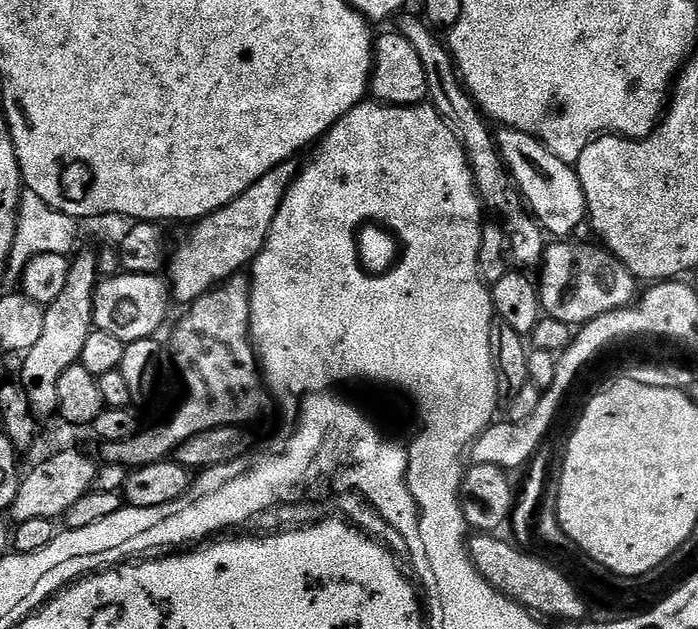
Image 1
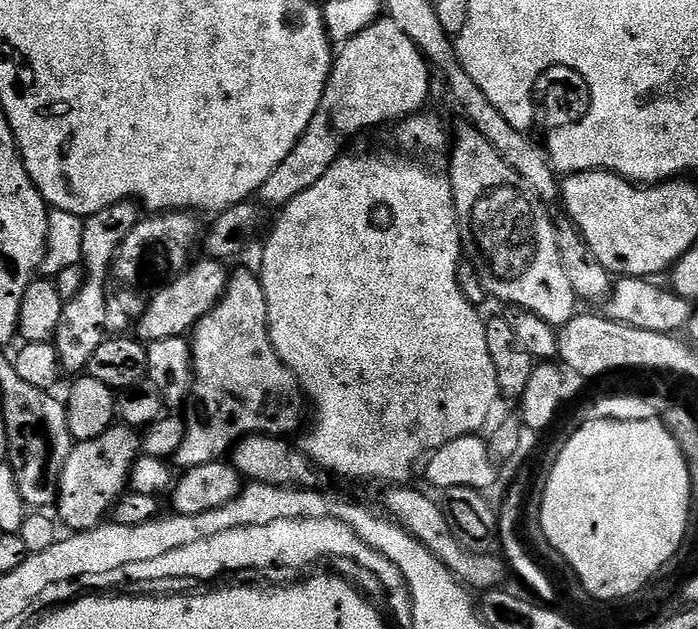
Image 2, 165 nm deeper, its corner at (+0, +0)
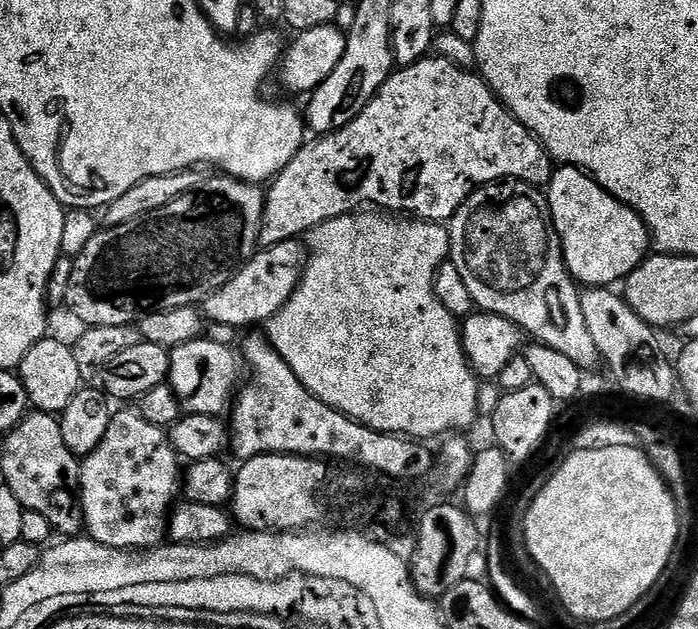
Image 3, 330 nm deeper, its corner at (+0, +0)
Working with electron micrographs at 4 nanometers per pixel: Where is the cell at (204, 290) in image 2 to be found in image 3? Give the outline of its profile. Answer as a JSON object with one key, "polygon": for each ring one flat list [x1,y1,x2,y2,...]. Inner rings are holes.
{"polygon":[[299,239,287,240,281,244,275,244,272,248,257,251,251,260,245,260,243,266,234,274,234,278,230,278,230,282,226,282,226,286,214,290,214,294,210,294,202,301,203,315,209,321,212,319,214,323,225,324,228,328,252,330,255,329,252,328,255,324,267,325,268,321,274,318,274,314,278,314,278,310,282,310,282,306,286,306,286,302,299,286,300,280,304,276,305,263,306,248]]}

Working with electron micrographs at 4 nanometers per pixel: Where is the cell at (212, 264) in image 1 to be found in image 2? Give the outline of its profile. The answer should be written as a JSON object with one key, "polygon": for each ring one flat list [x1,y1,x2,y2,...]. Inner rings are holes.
{"polygon":[[381,18,366,26,362,34,350,38,339,45,332,62,332,73,322,102,310,118,310,126,302,134,300,141,290,150,290,154,266,178,260,187,258,200,261,205,283,210,298,194,306,194,318,178,334,166,334,162,345,155,348,143,355,136,363,134,367,128,408,119,425,111,428,91,432,88,430,65,424,59,420,48,402,34,399,26,387,18]]}

